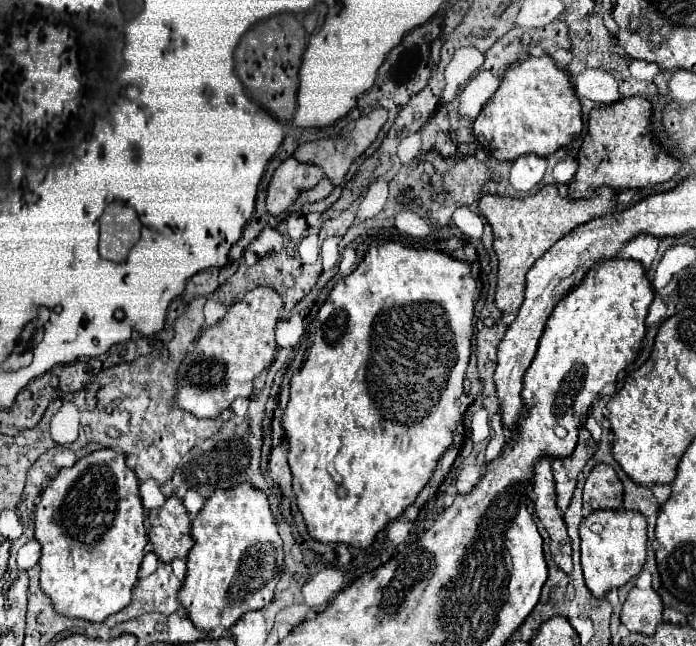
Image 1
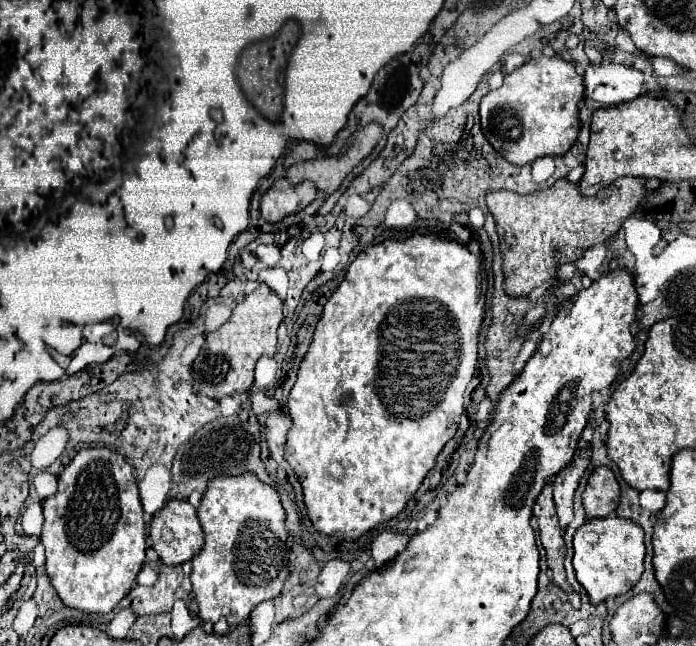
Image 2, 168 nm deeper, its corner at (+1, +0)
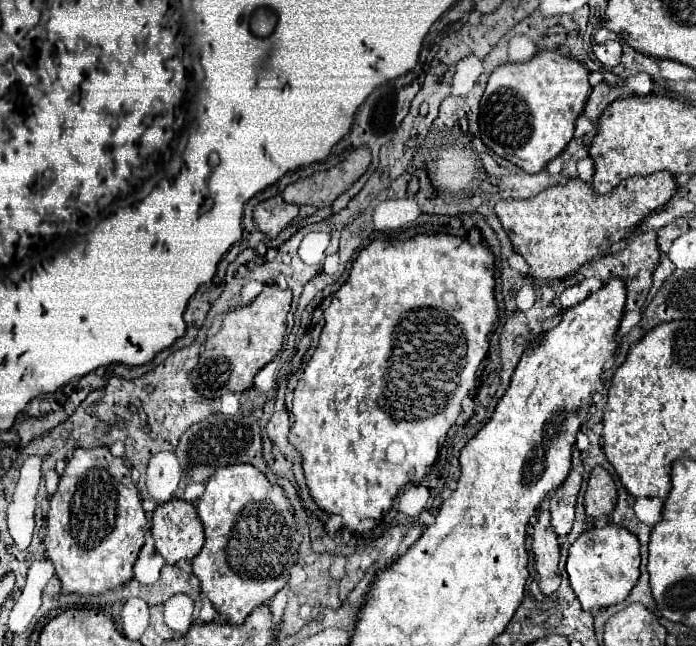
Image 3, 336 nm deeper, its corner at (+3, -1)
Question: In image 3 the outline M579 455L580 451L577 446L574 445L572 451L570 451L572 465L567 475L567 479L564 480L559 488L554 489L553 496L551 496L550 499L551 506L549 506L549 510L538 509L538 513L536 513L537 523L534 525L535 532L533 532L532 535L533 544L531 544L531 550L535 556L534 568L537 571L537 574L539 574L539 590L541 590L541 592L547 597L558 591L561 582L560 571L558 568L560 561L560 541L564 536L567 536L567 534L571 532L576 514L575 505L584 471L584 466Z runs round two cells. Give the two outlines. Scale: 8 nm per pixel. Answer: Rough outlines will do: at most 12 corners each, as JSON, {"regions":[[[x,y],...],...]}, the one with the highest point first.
{"regions":[[[577,446],[570,451],[567,479],[554,489],[549,506],[553,532],[561,541],[571,532],[582,483]],[[538,509],[531,550],[545,596],[558,591],[560,540]]]}

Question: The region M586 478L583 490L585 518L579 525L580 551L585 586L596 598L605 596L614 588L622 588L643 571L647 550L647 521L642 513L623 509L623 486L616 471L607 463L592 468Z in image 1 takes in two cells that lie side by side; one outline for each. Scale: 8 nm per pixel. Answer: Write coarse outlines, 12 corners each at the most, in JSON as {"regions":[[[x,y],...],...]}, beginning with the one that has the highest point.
{"regions":[[[607,463],[592,468],[584,512],[623,508],[623,486]],[[623,508],[579,525],[585,586],[605,598],[643,571],[646,518]]]}

